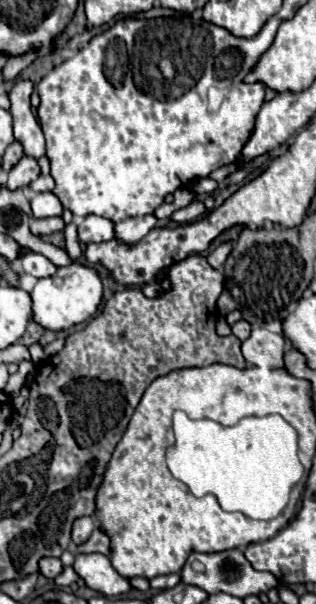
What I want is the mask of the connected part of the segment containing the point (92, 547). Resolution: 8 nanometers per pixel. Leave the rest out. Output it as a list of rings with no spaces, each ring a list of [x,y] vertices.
[[[98,527],[92,531],[92,535],[76,545],[76,553],[102,553],[102,555],[110,555],[110,539],[106,533],[102,533]]]

